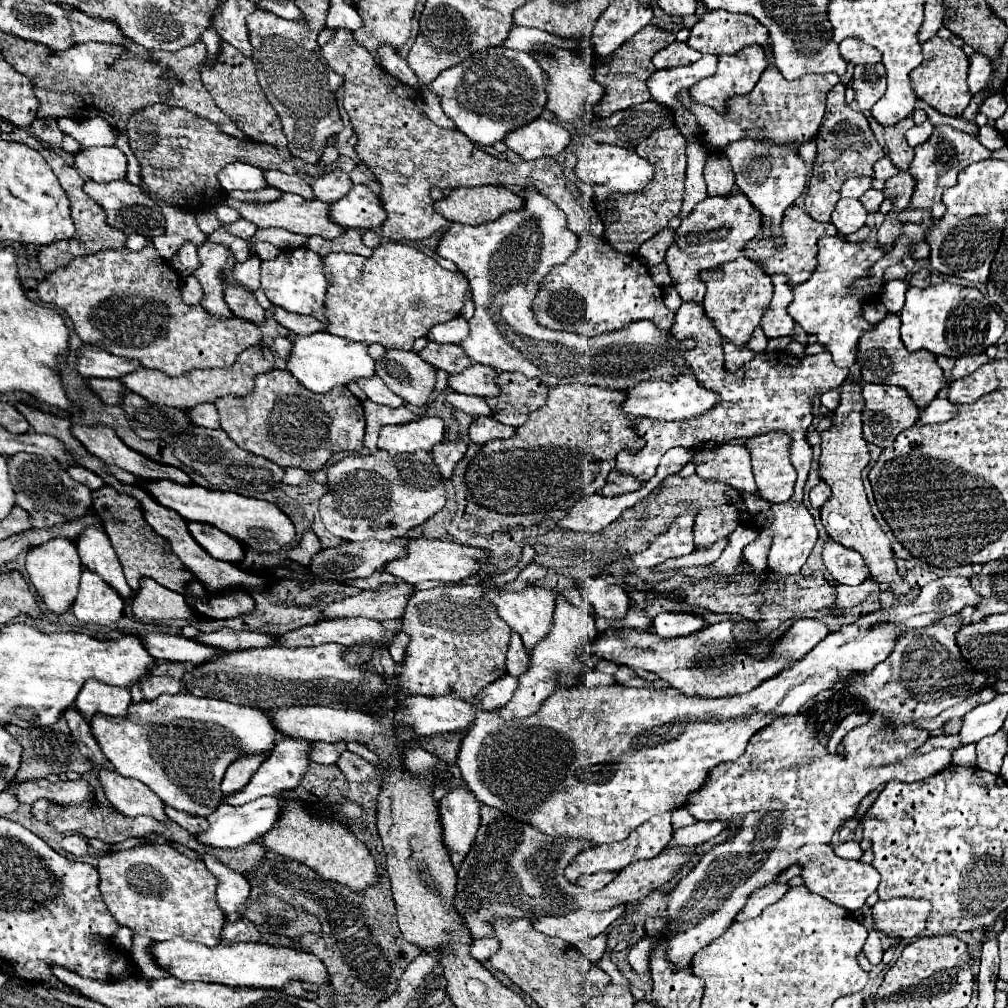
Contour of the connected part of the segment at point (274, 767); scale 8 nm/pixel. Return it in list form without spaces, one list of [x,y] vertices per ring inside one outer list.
[[[280,736],[278,738],[280,744],[276,742],[274,750],[270,752],[270,756],[264,758],[264,762],[260,764],[260,768],[256,770],[256,774],[252,776],[252,780],[248,782],[246,788],[242,788],[240,792],[234,792],[230,796],[224,798],[226,804],[232,804],[232,806],[240,806],[240,804],[246,804],[246,802],[252,802],[260,796],[280,796],[282,792],[290,790],[290,788],[296,788],[300,784],[300,780],[304,778],[306,770],[308,770],[308,764],[310,764],[310,748],[312,748],[312,742],[310,740],[294,740],[290,736]]]

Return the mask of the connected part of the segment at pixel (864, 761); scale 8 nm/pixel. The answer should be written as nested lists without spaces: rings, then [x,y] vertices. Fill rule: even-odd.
[[[954,614],[944,616],[926,628],[904,630],[894,644],[894,652],[882,664],[874,666],[870,672],[862,672],[862,676],[854,676],[854,680],[842,680],[842,684],[834,686],[836,690],[858,696],[858,706],[870,714],[870,720],[866,724],[846,734],[842,740],[846,752],[842,756],[826,752],[830,732],[826,732],[826,728],[820,730],[818,724],[810,724],[810,720],[798,712],[794,716],[774,718],[766,728],[758,730],[750,738],[746,752],[738,760],[730,764],[718,764],[718,768],[710,772],[704,784],[698,790],[690,792],[684,808],[698,820],[724,820],[726,828],[732,830],[732,836],[730,840],[716,844],[704,852],[700,862],[696,862],[692,870],[668,892],[666,956],[674,970],[688,968],[696,952],[700,952],[704,946],[728,930],[728,926],[734,922],[734,916],[746,904],[750,892],[776,880],[780,872],[794,864],[802,868],[804,886],[810,892],[820,894],[822,898],[846,908],[848,912],[856,912],[864,906],[866,898],[878,888],[880,874],[870,864],[838,857],[831,845],[832,834],[836,826],[854,816],[860,800],[880,784],[886,784],[890,780],[918,782],[948,768],[948,750],[936,748],[928,754],[920,752],[920,746],[928,740],[928,730],[914,726],[914,722],[934,718],[942,710],[962,702],[966,696],[986,686],[986,676],[974,672],[956,646],[954,632],[960,628],[960,614]]]

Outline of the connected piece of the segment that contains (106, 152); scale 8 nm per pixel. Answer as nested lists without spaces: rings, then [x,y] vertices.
[[[116,146],[82,148],[74,164],[82,176],[94,182],[114,182],[126,178],[126,156]]]

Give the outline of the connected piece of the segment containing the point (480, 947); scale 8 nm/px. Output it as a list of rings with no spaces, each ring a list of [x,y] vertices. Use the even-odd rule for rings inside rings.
[[[492,936],[492,938],[480,938],[480,940],[474,940],[472,946],[470,946],[470,954],[478,960],[478,962],[484,962],[488,960],[492,954],[496,954],[498,950],[498,940]]]

